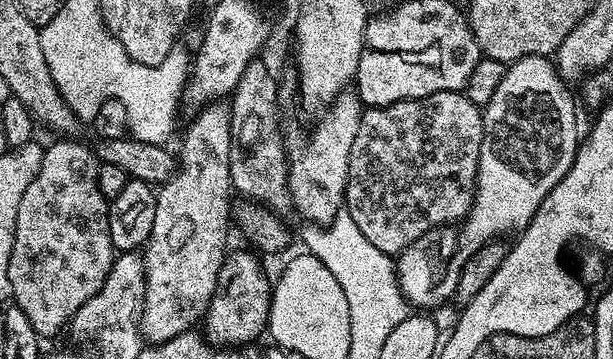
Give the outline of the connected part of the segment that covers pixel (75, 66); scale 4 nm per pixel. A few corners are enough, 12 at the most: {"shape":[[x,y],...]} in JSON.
{"shape":[[105,23],[40,28],[78,120],[127,108],[132,138],[170,142],[191,51],[140,65]]}

